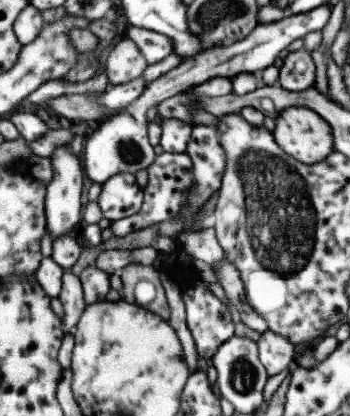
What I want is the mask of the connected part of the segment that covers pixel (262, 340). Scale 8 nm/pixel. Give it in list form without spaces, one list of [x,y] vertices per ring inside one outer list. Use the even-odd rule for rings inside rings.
[[[270,328],[261,333],[257,347],[259,359],[265,366],[269,377],[282,372],[284,369],[292,368],[295,364],[295,344],[276,334]]]

